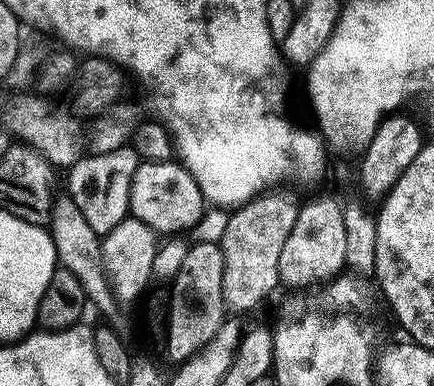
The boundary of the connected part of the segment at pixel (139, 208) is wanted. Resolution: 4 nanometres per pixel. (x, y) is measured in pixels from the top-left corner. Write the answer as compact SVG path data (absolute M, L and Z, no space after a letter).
M138 162L129 194L132 218L143 221L150 229L165 236L172 231L191 230L204 217L205 207L207 208L205 195L193 180L193 175L180 162Z

